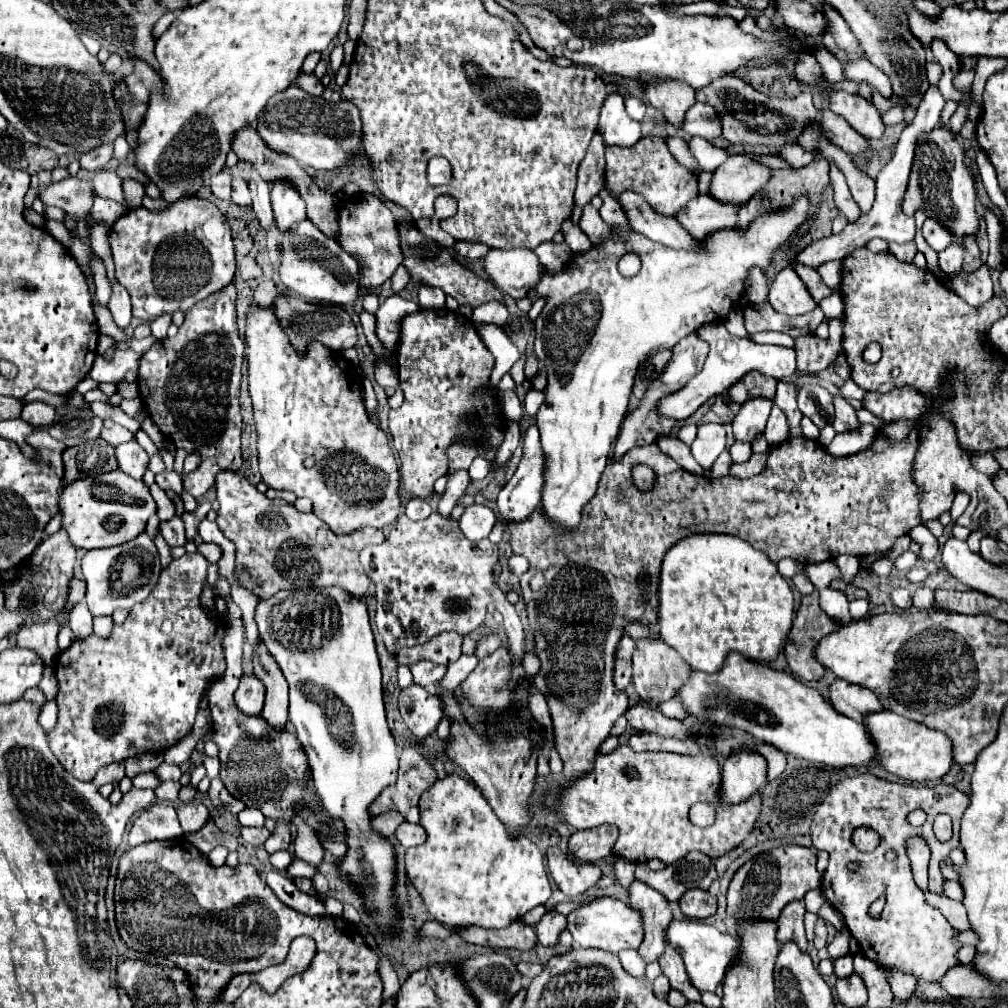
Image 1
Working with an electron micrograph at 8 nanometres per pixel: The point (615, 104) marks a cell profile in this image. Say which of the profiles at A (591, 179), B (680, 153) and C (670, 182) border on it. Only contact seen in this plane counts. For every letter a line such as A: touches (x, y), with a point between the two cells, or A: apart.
A: touches (602, 137)
B: apart
C: touches (623, 146)

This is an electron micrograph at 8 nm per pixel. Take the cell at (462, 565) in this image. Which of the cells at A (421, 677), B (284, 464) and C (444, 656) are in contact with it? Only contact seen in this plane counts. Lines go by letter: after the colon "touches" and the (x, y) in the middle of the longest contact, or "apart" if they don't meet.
A: apart
B: touches (396, 518)
C: touches (431, 639)

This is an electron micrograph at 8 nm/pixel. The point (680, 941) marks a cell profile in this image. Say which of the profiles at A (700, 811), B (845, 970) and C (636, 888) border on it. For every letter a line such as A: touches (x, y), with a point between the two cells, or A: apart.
A: apart
B: apart
C: touches (664, 931)

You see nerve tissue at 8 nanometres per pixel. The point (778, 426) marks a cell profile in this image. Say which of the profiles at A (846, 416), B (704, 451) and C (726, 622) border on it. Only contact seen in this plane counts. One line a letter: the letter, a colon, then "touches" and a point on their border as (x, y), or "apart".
A: apart
B: apart
C: apart

